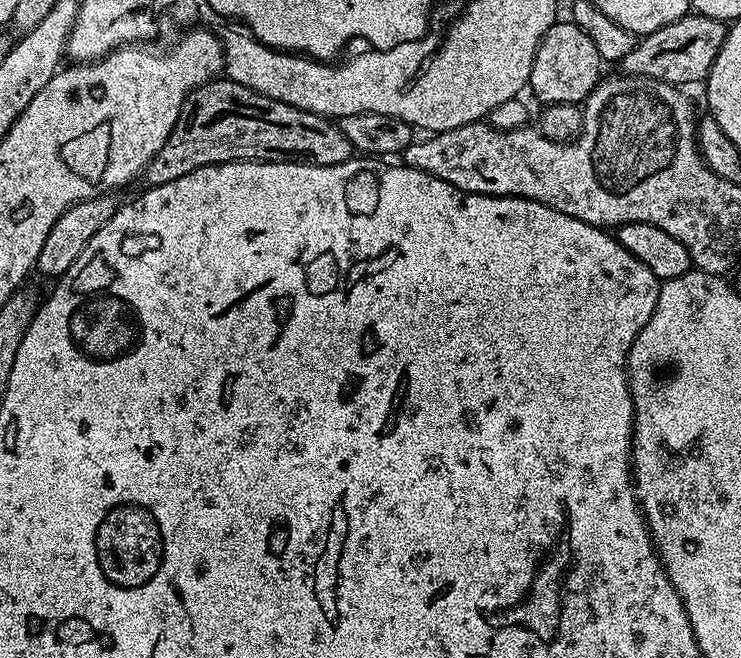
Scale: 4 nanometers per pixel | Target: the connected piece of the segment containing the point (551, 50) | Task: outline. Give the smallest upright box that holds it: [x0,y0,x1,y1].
[528,22,602,106]

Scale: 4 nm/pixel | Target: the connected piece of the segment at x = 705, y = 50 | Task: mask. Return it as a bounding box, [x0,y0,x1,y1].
[622,14,722,86]

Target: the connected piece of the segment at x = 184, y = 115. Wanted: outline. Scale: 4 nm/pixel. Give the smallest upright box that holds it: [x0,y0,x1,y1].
[146,78,354,185]

